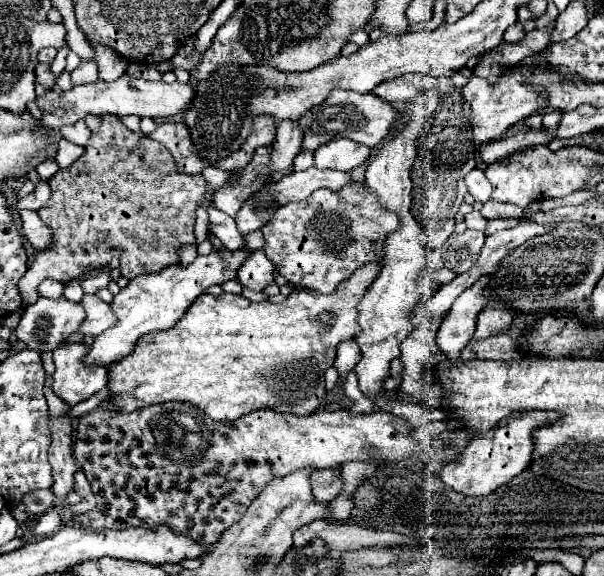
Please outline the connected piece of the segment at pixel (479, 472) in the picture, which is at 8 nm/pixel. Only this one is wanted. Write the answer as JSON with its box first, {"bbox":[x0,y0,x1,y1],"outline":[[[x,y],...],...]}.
{"bbox":[440,412,558,496],"outline":[[[514,412],[506,418],[506,426],[492,428],[488,434],[480,438],[472,438],[464,452],[448,462],[440,470],[440,480],[452,490],[466,496],[488,496],[496,488],[508,484],[514,476],[526,470],[532,462],[532,432],[544,424],[556,422],[558,414],[554,412]]]}

